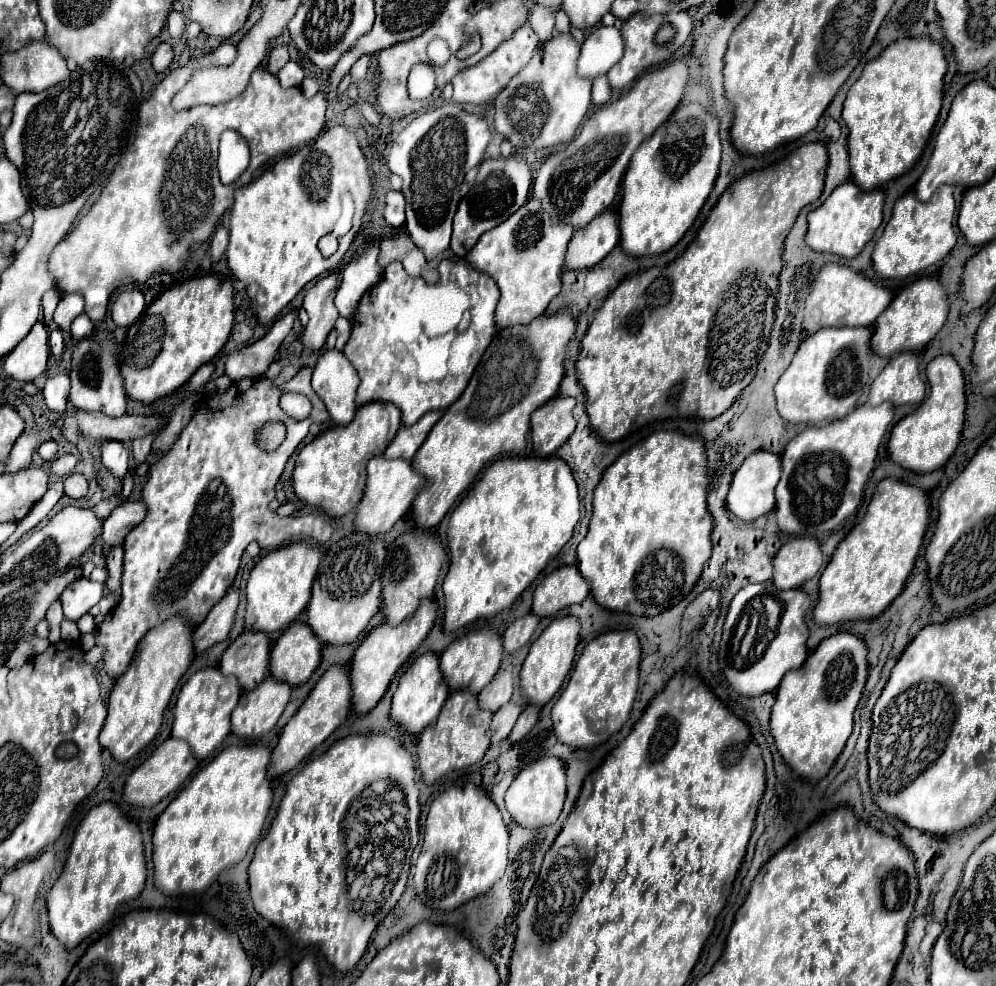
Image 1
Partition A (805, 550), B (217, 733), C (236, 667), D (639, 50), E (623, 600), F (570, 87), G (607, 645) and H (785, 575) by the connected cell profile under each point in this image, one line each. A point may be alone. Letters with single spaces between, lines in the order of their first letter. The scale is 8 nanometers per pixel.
A H
B
C
D
E
F
G

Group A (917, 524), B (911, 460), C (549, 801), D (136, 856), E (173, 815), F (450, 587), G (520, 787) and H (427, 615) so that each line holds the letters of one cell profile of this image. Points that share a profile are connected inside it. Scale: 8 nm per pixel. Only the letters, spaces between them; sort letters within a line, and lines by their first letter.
A
B
C G
D
E
F
H

